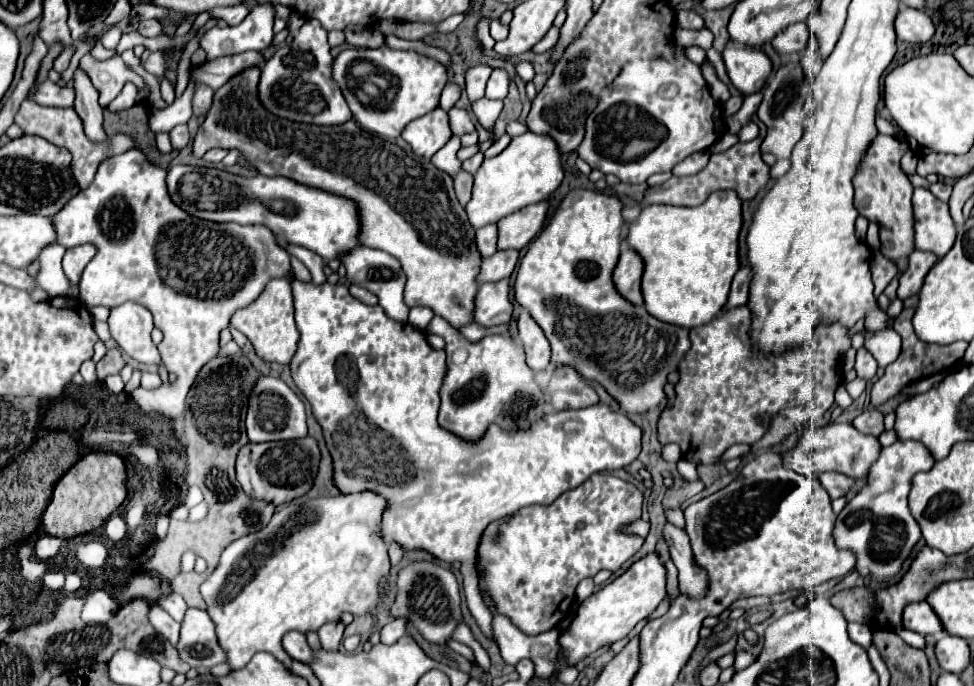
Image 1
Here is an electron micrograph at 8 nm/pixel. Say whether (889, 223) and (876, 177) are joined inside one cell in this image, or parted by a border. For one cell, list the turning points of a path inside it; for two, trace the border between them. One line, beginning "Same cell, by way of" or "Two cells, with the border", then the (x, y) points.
Same cell, by way of (887, 209)

